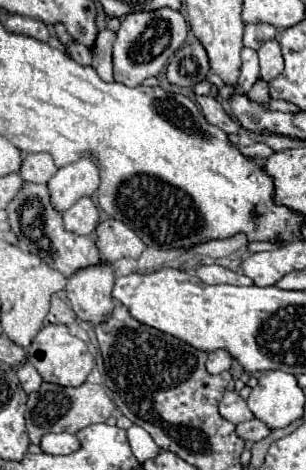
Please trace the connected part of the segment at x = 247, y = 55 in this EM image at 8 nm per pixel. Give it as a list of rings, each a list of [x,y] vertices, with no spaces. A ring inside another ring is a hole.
[[[242,49],[242,67],[240,67],[240,77],[234,85],[224,83],[218,89],[218,95],[228,101],[234,95],[244,95],[250,91],[250,87],[258,81],[260,71],[258,71],[258,55],[254,49]]]

